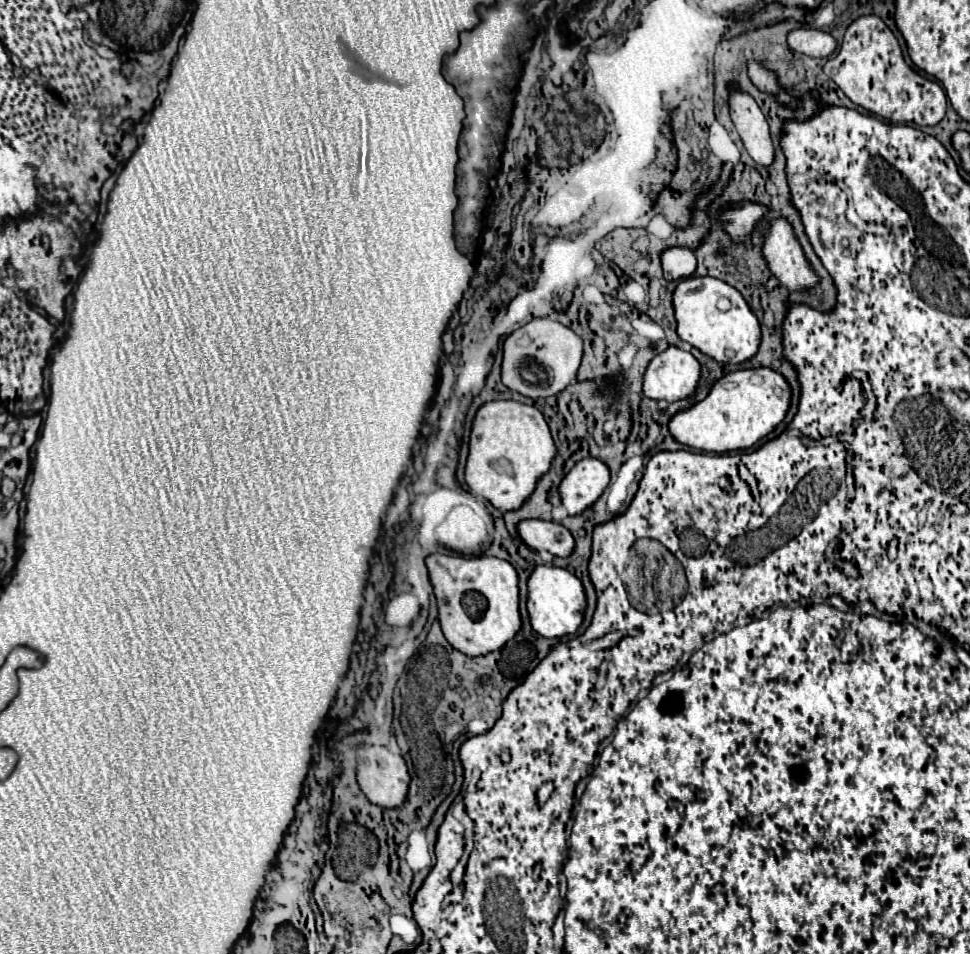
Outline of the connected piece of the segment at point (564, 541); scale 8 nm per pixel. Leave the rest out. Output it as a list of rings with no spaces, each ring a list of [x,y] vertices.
[[[523,520],[519,524],[519,534],[527,546],[535,550],[547,550],[559,558],[567,558],[575,550],[575,540],[571,532],[555,522]]]

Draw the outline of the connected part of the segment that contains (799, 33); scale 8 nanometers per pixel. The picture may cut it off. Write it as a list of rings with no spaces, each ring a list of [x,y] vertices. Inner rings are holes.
[[[799,28],[789,34],[789,46],[795,52],[813,56],[813,58],[827,58],[829,54],[835,52],[837,42],[831,34],[815,28]]]

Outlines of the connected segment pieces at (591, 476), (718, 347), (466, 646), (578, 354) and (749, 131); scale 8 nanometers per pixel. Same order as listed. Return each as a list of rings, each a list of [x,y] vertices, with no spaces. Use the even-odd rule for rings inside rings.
[[[583,458],[575,468],[563,478],[559,494],[569,516],[577,516],[591,508],[603,494],[611,478],[609,466],[597,458]]]
[[[691,276],[687,280],[681,280],[673,294],[673,306],[677,316],[677,334],[683,342],[695,346],[703,354],[727,364],[743,364],[757,354],[761,344],[761,324],[741,292],[723,280],[709,276]],[[721,298],[727,298],[731,302],[731,308],[725,312],[717,308],[717,302]]]
[[[443,556],[427,558],[429,578],[435,588],[439,622],[447,642],[465,656],[485,656],[501,650],[521,630],[517,570],[493,556]]]
[[[535,318],[515,330],[503,344],[501,380],[507,388],[527,398],[549,398],[563,392],[577,376],[583,358],[583,340],[567,326],[549,318]]]
[[[731,88],[731,118],[733,124],[749,152],[749,156],[761,164],[761,166],[771,166],[775,160],[775,146],[771,142],[769,134],[769,124],[759,110],[757,102],[735,88]]]

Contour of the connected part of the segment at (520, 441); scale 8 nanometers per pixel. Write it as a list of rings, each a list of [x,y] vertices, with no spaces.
[[[515,400],[487,402],[473,420],[465,480],[471,492],[489,500],[499,512],[519,510],[535,492],[541,476],[549,472],[555,454],[549,426],[535,406]]]

